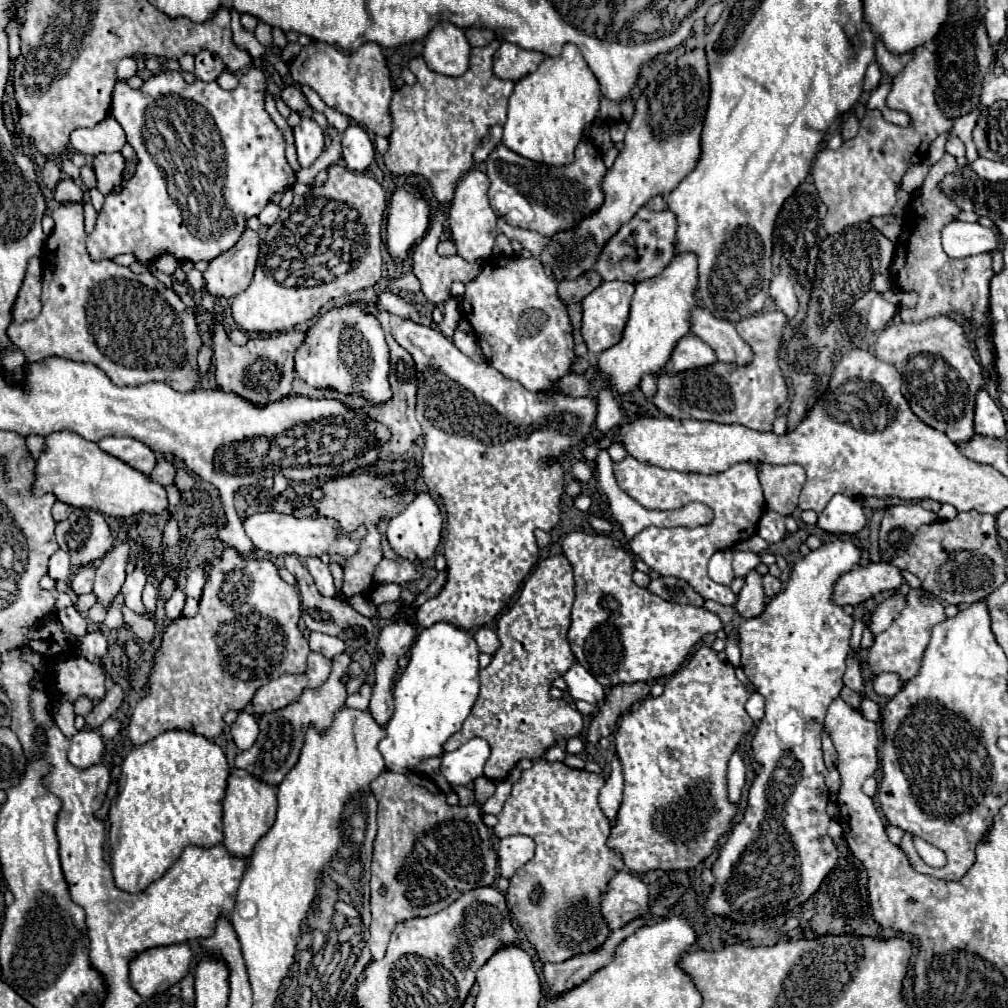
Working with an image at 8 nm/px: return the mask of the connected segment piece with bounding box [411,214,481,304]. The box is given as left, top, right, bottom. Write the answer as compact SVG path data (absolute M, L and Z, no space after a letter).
M437 214L433 224L431 224L431 228L429 228L429 232L427 232L427 236L413 248L413 254L411 254L413 274L421 282L421 292L433 304L443 304L445 300L451 298L451 284L455 280L469 282L469 280L473 280L481 272L481 262L479 260L471 264L471 262L465 262L459 256L439 256L435 252L435 248L437 248L437 234L441 234L441 232L443 232L443 214Z

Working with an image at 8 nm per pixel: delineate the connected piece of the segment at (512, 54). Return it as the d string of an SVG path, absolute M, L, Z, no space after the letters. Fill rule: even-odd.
M503 42L493 56L493 72L503 80L521 80L523 76L537 70L545 54L535 50L523 50L511 42Z

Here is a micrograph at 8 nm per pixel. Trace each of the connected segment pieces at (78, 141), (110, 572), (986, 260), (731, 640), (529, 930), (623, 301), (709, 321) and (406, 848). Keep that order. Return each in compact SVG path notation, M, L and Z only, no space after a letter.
M113 116L105 118L93 128L79 128L71 132L73 150L87 156L97 156L103 152L121 152L125 142L125 132Z
M123 542L121 546L109 550L101 564L97 566L95 574L95 586L93 594L97 596L97 602L89 610L89 620L101 624L107 614L107 606L111 600L119 594L123 582L125 582L125 566L127 566L127 554L129 554L129 544Z
M945 154L937 164L931 166L923 186L911 194L911 204L905 212L903 232L897 240L897 252L891 262L891 274L899 290L915 290L919 302L915 308L899 308L899 318L903 322L921 322L933 316L951 316L961 314L967 318L973 328L977 328L977 348L979 360L987 376L995 378L995 348L993 348L993 320L989 316L989 284L993 278L991 254L977 254L961 260L949 258L941 248L941 228L955 220L959 208L953 200L945 198L937 184L949 172L961 172L955 158Z
M735 632L727 634L725 654L727 654L727 662L729 662L733 668L739 668L739 664L741 664L741 648L739 648L739 644L737 644L737 634L735 634Z
M541 758L535 760L533 766L521 774L519 782L513 784L511 796L507 798L501 814L497 816L499 818L497 832L493 828L493 834L497 834L497 838L505 838L511 834L525 834L533 838L537 844L535 856L513 874L505 898L521 930L535 946L541 962L565 962L573 956L601 948L601 944L605 944L605 940L609 938L611 928L607 920L601 916L601 896L605 894L609 880L613 880L613 876L621 872L625 864L621 856L617 856L617 852L613 852L613 848L607 846L611 824L603 816L597 802L603 784L605 784L603 774L575 770L565 766L563 762L547 764Z
M613 280L613 282L603 282L589 296L585 296L585 300L581 302L581 314L583 314L581 334L589 352L603 352L621 340L623 326L629 318L629 302L633 298L633 290L635 290L633 284Z
M701 306L691 310L691 334L709 344L721 362L747 364L751 360L751 348L737 334L731 322L723 318L715 318Z
M381 772L371 782L371 792L379 802L377 822L379 832L373 844L373 864L371 864L371 954L373 960L381 960L385 956L389 936L393 928L399 922L417 918L417 916L431 916L447 908L451 902L455 902L463 892L479 888L479 886L491 886L497 876L497 854L493 850L489 828L483 824L481 818L481 806L483 802L495 792L495 782L487 776L479 776L475 780L475 802L469 806L449 806L437 788L437 784L421 776L417 772L399 774L399 772Z

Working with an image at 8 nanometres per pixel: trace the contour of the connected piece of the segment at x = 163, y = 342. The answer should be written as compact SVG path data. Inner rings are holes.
M81 202L61 204L51 216L55 228L41 256L43 310L35 320L9 326L7 334L13 344L25 352L29 362L43 362L51 356L91 362L117 386L161 380L177 392L191 392L199 382L197 352L201 348L193 312L153 274L133 274L113 260L93 260L85 246Z

